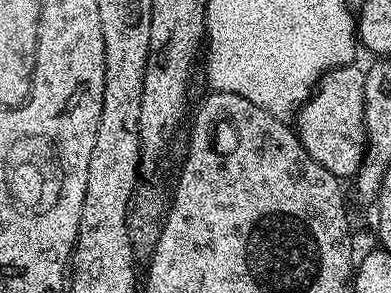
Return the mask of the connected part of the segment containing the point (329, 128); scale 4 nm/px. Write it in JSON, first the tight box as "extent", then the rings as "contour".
{"extent":[294,64,368,179],"contour":[[[359,64],[339,65],[321,77],[307,105],[299,110],[294,121],[296,136],[302,147],[326,171],[341,179],[355,178],[368,148],[364,122],[364,74]]]}

